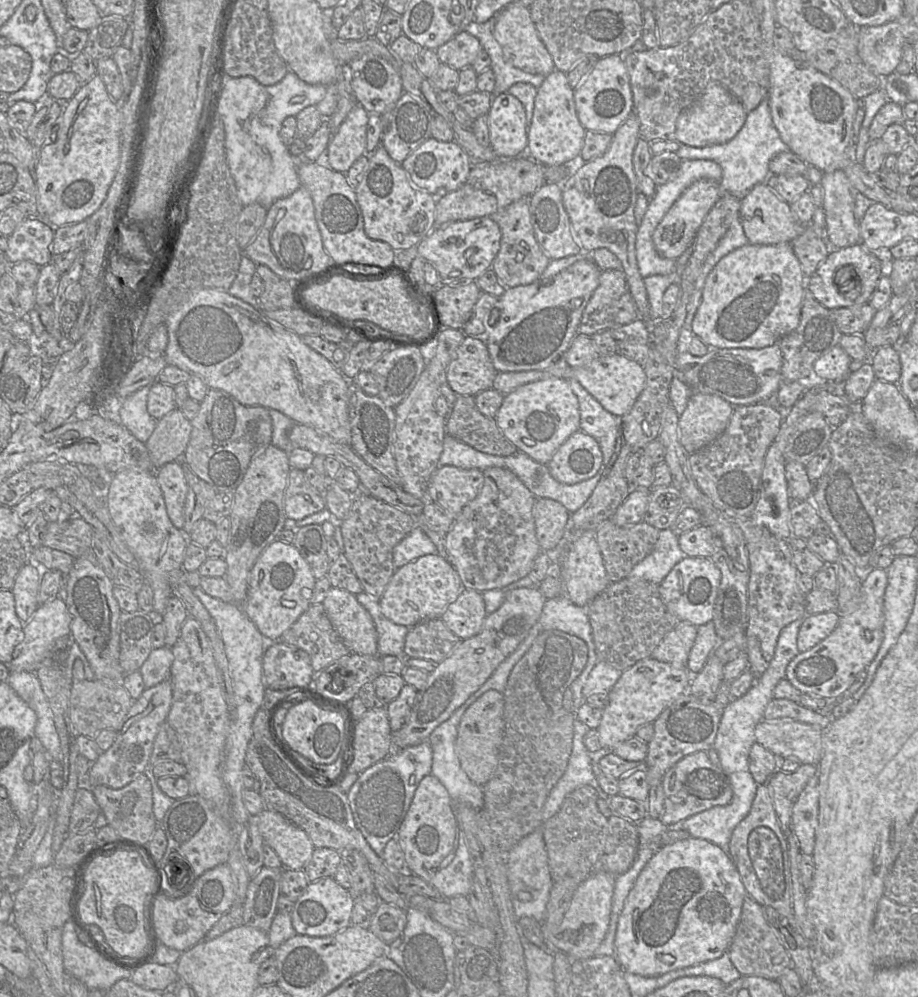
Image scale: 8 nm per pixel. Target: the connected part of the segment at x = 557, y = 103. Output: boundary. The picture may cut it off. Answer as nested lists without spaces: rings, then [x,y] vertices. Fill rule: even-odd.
[[[555,69],[537,88],[525,155],[547,167],[575,166],[579,162],[585,132],[576,113],[574,89],[569,85],[566,73]]]

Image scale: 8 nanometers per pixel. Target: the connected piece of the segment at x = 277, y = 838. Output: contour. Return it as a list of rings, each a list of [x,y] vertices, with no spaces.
[[[263,810],[251,816],[263,840],[277,853],[283,867],[303,870],[315,849],[306,832],[276,811]]]

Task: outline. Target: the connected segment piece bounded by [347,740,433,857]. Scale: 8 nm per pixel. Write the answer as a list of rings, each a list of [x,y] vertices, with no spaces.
[[[428,740],[393,750],[386,758],[359,774],[348,792],[348,800],[358,829],[380,857],[386,844],[397,837],[420,781],[431,774],[433,752]]]

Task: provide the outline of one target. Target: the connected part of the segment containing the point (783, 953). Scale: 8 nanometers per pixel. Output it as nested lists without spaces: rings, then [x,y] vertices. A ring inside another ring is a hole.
[[[748,896],[744,900],[740,921],[728,954],[742,976],[758,976],[778,980],[784,972],[792,968],[791,958],[767,922],[763,907]]]

